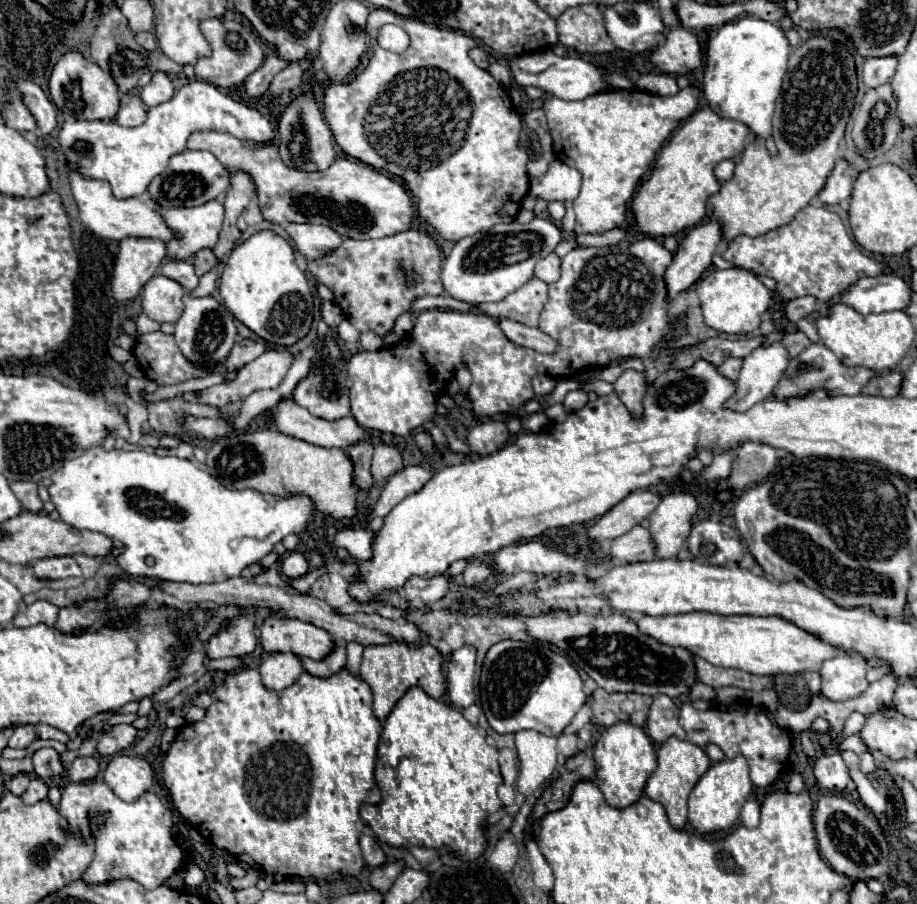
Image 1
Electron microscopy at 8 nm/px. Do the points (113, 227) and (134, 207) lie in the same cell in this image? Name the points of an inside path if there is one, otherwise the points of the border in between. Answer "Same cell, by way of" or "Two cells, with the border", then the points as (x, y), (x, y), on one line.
Same cell, by way of (105, 225), (117, 210)

